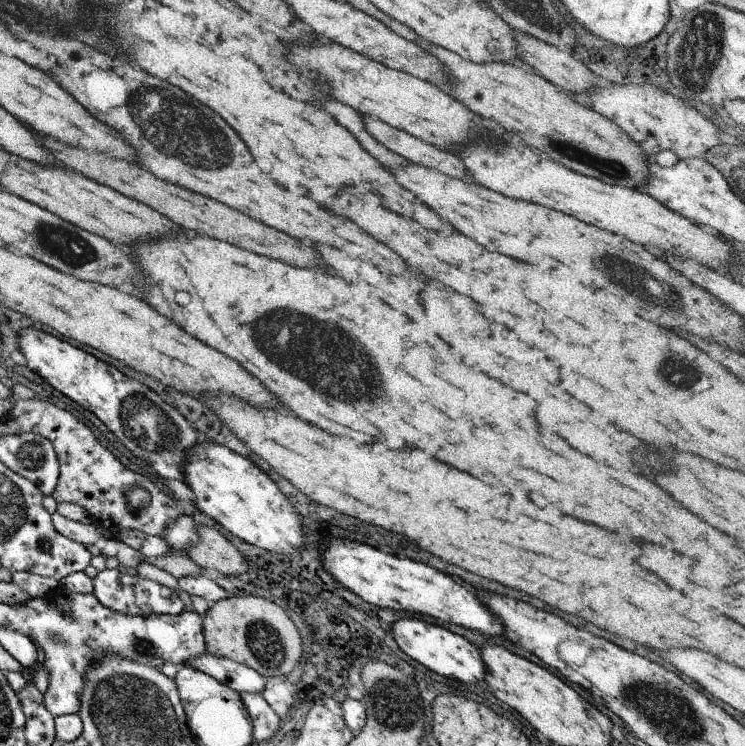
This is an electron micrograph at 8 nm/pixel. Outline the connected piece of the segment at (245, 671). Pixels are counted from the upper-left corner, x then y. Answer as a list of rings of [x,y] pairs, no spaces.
[[[207,652],[203,656],[187,660],[184,665],[191,666],[191,668],[211,676],[223,686],[228,686],[239,694],[255,693],[261,695],[263,686],[267,682],[267,679],[257,674],[253,668],[227,658],[210,655]]]

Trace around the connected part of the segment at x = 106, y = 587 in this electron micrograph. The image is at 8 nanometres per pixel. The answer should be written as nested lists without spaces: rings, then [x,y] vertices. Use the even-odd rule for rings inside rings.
[[[104,569],[99,571],[92,579],[93,596],[99,601],[101,606],[119,612],[119,614],[129,614],[131,616],[145,616],[150,614],[177,616],[183,610],[183,602],[179,600],[177,592],[169,588],[139,577],[139,575],[129,576],[122,574],[117,569]]]

